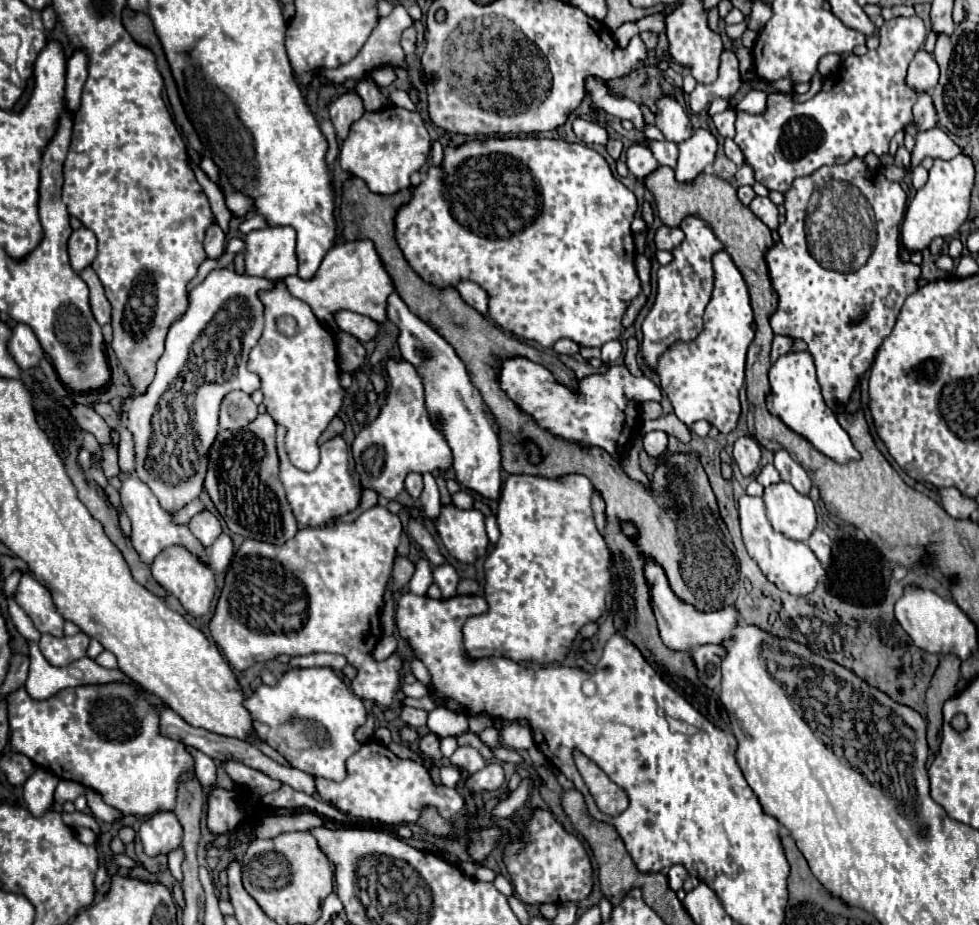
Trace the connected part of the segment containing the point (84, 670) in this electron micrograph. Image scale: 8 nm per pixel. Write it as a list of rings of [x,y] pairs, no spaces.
[[[29,641],[29,657],[31,657],[31,665],[29,665],[29,677],[25,683],[27,693],[37,699],[37,701],[45,701],[53,695],[57,695],[59,691],[63,691],[65,687],[77,687],[77,685],[105,685],[105,683],[133,683],[123,671],[119,669],[105,669],[101,665],[97,665],[93,659],[83,657],[79,661],[73,661],[65,667],[53,667],[47,663],[47,659],[41,655],[39,647],[35,641]]]

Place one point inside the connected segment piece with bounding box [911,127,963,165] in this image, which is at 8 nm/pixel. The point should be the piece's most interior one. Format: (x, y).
(936, 143)

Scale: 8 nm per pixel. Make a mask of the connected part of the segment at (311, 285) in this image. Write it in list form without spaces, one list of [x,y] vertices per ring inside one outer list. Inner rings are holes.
[[[351,241],[335,245],[323,259],[321,267],[317,269],[313,279],[301,279],[297,275],[289,275],[283,279],[287,291],[295,297],[305,301],[315,317],[331,331],[337,331],[335,315],[339,311],[355,311],[361,315],[371,317],[379,325],[385,325],[385,299],[393,293],[391,277],[387,275],[375,247],[371,241]]]

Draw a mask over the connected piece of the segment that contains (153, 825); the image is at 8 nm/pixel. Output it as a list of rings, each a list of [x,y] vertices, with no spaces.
[[[157,811],[141,825],[139,837],[147,855],[167,855],[181,845],[183,827],[173,811]]]

